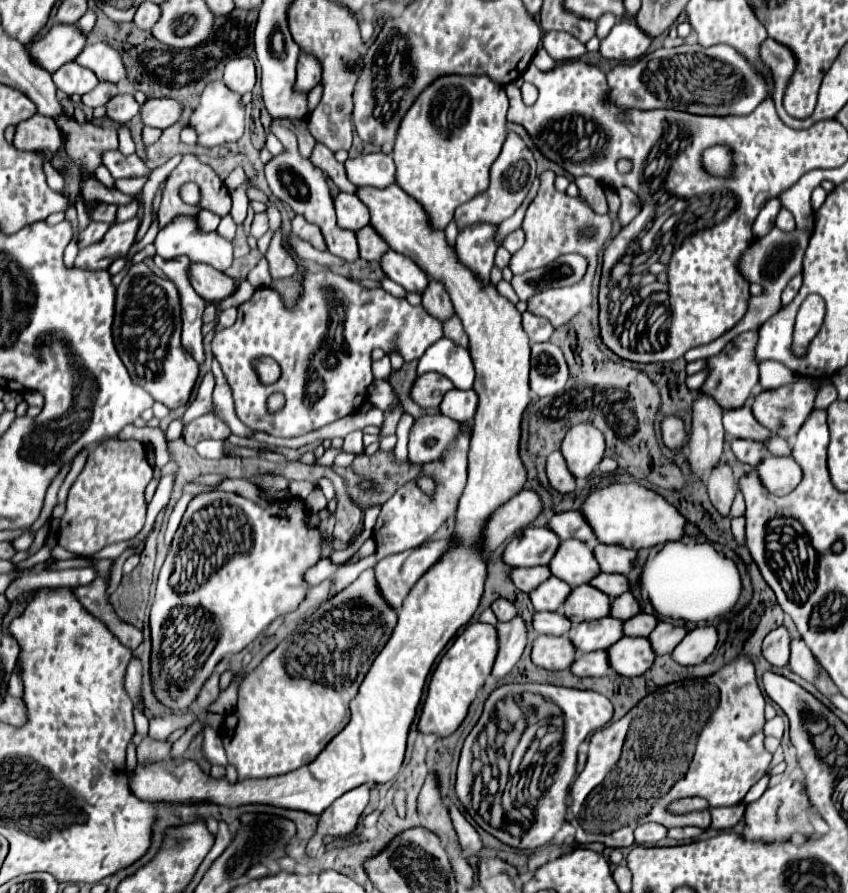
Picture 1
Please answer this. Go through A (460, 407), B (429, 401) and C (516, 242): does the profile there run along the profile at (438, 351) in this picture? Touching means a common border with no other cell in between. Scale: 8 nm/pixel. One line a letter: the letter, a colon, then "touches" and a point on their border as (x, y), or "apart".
A: touches (462, 389)
B: touches (440, 374)
C: apart

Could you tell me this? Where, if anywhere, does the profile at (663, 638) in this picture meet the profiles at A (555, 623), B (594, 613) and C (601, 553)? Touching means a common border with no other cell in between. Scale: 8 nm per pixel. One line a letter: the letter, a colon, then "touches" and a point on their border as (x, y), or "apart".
A: apart
B: apart
C: apart

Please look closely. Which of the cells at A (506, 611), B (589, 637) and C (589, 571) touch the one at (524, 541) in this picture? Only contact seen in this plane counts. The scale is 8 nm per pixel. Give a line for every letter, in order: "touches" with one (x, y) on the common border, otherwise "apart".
A: apart
B: apart
C: touches (554, 552)

